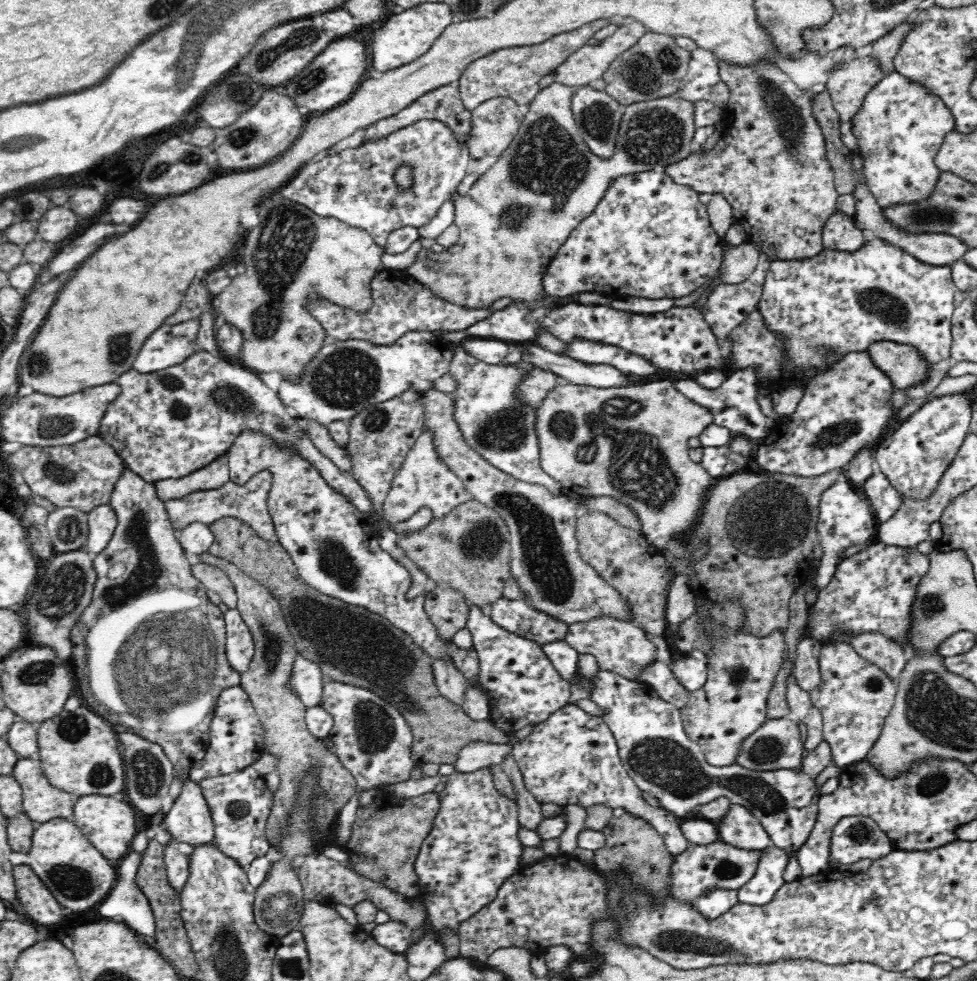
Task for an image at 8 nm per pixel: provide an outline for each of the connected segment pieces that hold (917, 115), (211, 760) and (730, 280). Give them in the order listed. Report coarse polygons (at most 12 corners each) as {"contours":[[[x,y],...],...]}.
{"contours":[[[896,71],[852,116],[881,207],[934,192],[955,126],[940,96]],[[240,685],[221,692],[204,758],[189,778],[227,775],[265,752],[265,730]],[[750,243],[725,244],[720,268],[704,286],[676,298],[696,303],[715,283],[740,284],[754,272],[761,251]]]}

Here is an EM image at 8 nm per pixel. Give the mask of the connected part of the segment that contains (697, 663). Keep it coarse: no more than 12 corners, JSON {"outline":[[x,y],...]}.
{"outline":[[698,654],[674,657],[673,673],[688,690],[707,681],[707,658]]}

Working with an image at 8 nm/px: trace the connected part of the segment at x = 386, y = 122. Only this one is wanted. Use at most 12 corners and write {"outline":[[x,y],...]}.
{"outline":[[458,82],[424,93],[400,112],[366,128],[373,143],[420,119],[470,132]]}

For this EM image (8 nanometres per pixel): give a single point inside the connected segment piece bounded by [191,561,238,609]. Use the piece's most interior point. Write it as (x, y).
(214, 578)

